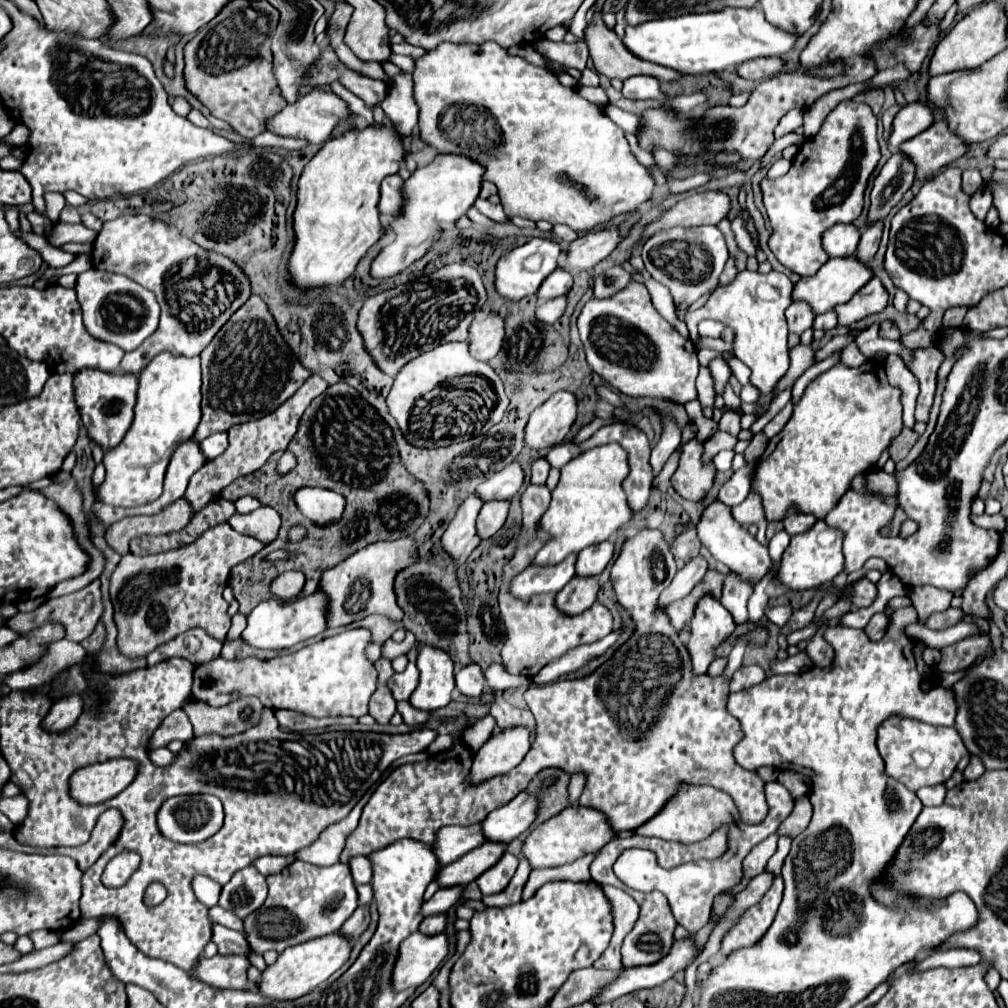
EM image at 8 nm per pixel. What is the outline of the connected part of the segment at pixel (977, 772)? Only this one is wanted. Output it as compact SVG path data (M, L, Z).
M971 756L971 762L969 762L969 766L965 768L963 776L965 776L965 780L975 780L975 778L979 778L983 772L985 772L983 762L981 762L977 756Z

